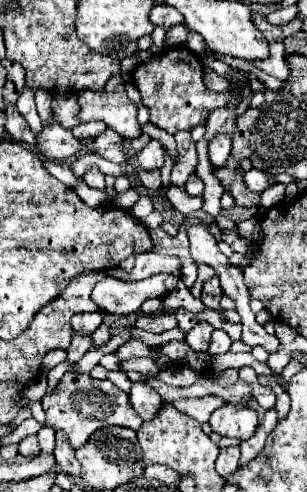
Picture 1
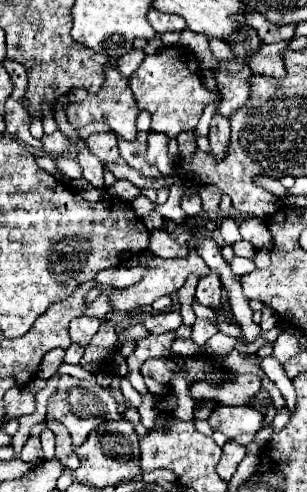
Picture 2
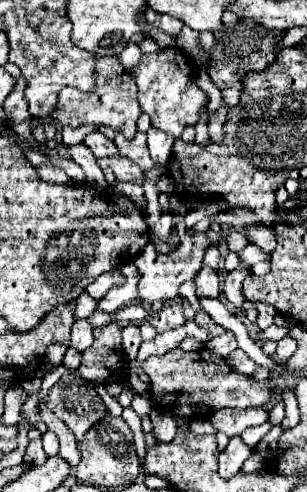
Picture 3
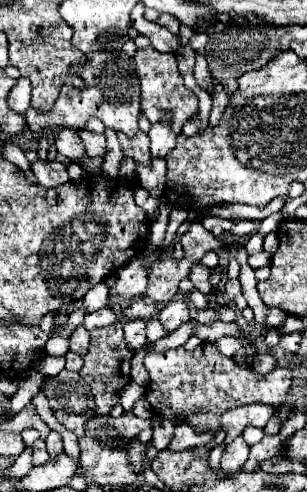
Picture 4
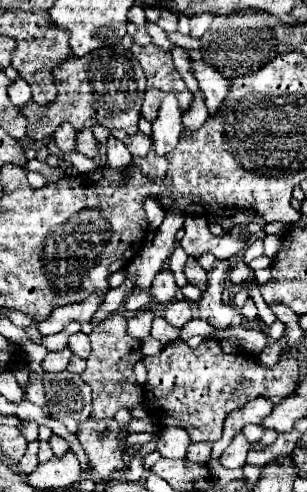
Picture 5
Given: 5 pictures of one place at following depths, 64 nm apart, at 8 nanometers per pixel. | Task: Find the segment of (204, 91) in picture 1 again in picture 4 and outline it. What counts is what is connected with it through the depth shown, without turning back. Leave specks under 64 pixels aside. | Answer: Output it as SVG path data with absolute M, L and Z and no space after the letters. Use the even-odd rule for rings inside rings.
M146 48L146 50L136 50L134 54L134 62L138 68L138 76L140 76L140 86L142 86L142 114L154 124L158 120L164 118L166 112L174 114L174 122L172 128L176 134L180 134L182 124L196 114L196 94L192 94L184 82L182 76L178 72L176 66L176 56L174 54L162 54L154 48Z

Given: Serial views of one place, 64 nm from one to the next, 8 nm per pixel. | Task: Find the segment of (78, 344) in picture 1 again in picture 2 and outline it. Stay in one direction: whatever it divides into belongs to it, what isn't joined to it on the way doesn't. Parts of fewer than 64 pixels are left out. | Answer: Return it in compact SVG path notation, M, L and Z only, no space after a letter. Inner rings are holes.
M72 344L72 346L66 350L64 362L66 362L66 364L80 364L82 354L84 354L84 348L82 348L82 346L78 346L78 344Z

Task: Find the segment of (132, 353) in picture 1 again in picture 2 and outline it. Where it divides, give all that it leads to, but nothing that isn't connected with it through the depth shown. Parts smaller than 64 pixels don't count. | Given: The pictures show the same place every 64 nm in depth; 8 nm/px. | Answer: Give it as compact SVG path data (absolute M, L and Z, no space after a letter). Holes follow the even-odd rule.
M166 332L166 334L160 334L160 336L150 334L148 338L138 340L136 352L134 352L130 358L126 358L128 368L130 368L130 372L126 374L126 378L130 380L130 384L132 384L140 394L148 394L148 388L146 388L144 378L142 378L142 374L140 374L140 366L142 366L148 358L168 356L174 340L176 340L176 334L174 334L174 332L170 332L170 334Z

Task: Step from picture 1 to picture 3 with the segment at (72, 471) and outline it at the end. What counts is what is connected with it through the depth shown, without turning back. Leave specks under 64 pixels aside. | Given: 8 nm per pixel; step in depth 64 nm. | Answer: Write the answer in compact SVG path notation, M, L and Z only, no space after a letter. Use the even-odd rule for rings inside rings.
M44 400L38 404L38 408L40 408L40 416L42 416L44 424L48 426L48 430L52 430L52 432L60 438L60 456L64 456L70 466L78 466L78 462L80 462L80 450L78 450L76 438L72 436L72 430L68 430L66 424L62 424L62 422L46 408L46 402L44 402Z

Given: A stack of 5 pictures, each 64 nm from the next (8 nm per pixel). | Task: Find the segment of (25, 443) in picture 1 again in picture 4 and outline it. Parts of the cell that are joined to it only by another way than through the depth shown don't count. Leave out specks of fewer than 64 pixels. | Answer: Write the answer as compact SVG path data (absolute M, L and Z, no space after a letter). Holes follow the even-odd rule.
M36 440L34 442L34 464L40 466L40 464L46 464L46 460L50 458L48 456L48 450L46 450L46 442L44 440Z

